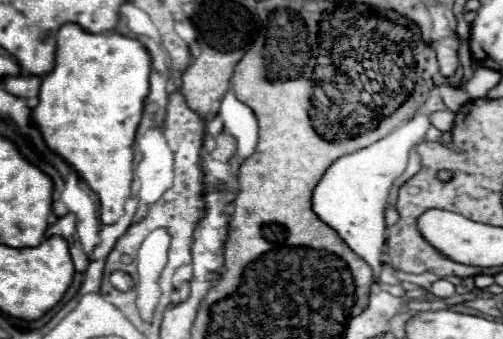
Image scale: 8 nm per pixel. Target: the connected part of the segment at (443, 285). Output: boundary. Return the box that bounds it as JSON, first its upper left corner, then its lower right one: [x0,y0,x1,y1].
[430,280,456,298]

